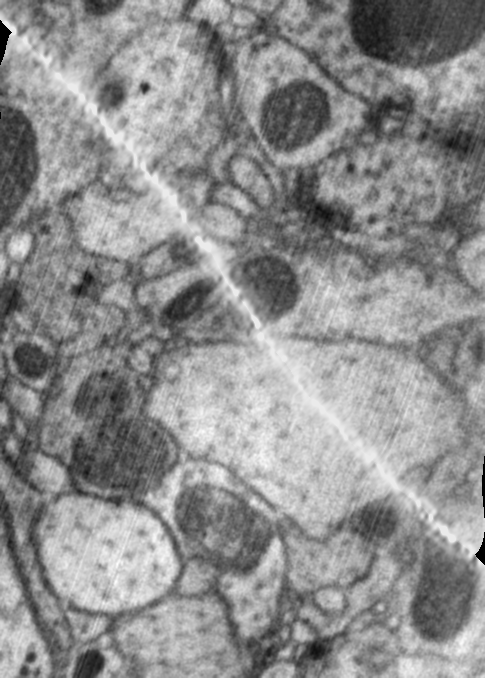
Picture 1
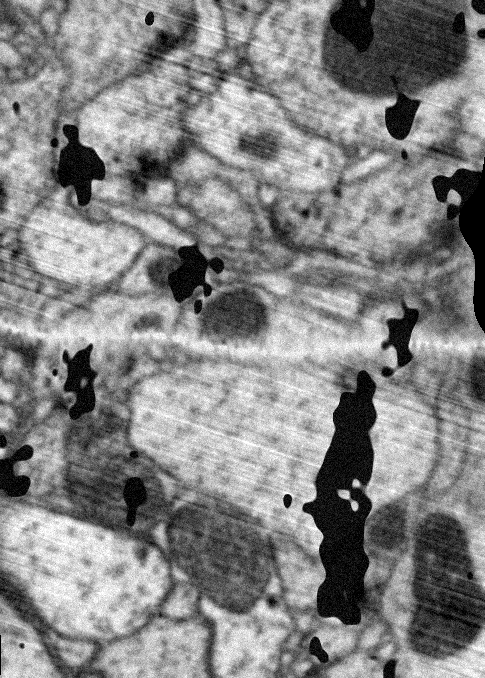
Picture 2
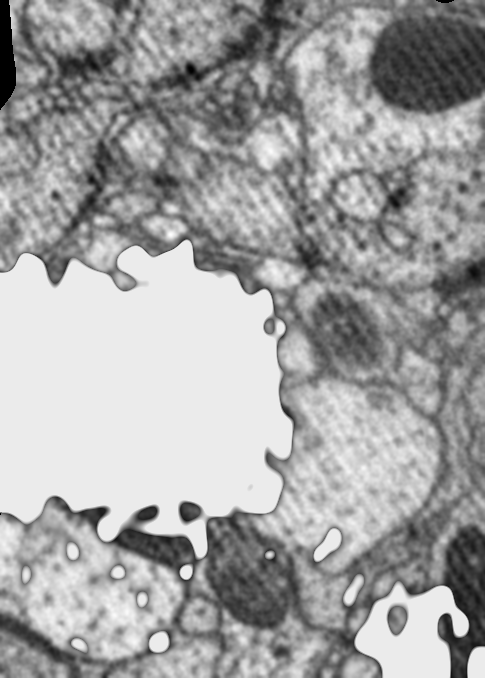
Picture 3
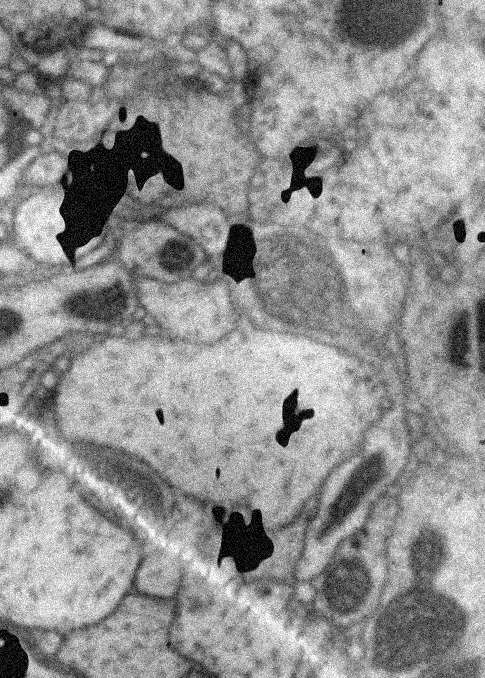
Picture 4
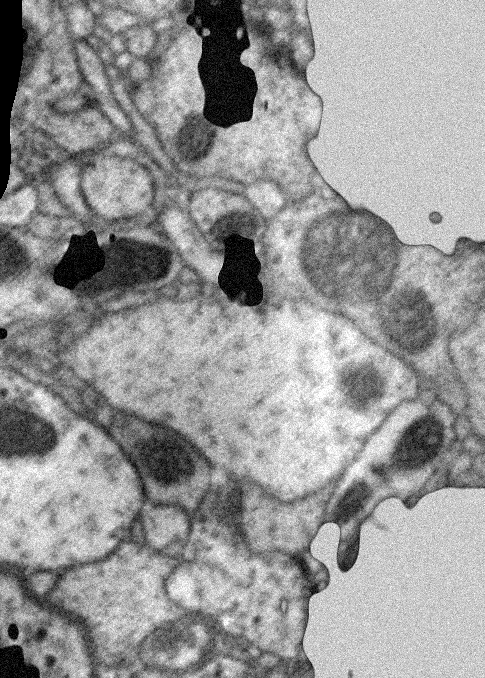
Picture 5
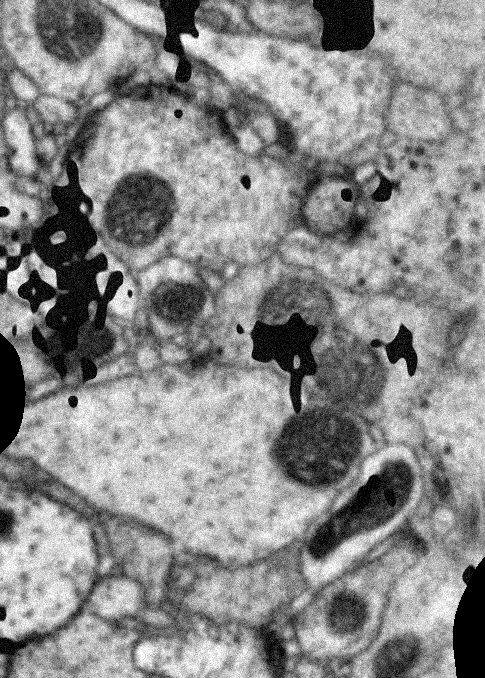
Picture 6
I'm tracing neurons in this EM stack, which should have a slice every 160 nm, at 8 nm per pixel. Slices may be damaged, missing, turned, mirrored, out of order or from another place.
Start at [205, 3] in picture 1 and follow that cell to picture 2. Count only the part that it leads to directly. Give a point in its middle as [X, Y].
[209, 40]

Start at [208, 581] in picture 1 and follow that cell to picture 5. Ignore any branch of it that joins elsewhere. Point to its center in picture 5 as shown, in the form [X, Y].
[167, 529]

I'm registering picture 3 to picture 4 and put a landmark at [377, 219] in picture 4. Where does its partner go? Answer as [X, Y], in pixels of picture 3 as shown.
[425, 270]

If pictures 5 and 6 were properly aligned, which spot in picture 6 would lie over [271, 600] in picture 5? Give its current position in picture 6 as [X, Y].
[248, 664]

